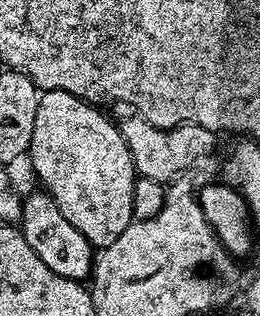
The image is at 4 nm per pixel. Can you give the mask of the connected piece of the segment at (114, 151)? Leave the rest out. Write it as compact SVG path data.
M47 90L41 94L39 108L35 112L37 127L31 132L31 144L27 158L33 161L33 170L37 173L40 185L59 204L59 212L71 220L83 236L95 248L110 246L121 233L134 221L131 208L131 196L135 171L131 152L125 147L118 123L112 122L105 114L100 114L98 107L92 102L76 98L71 92L62 90Z

